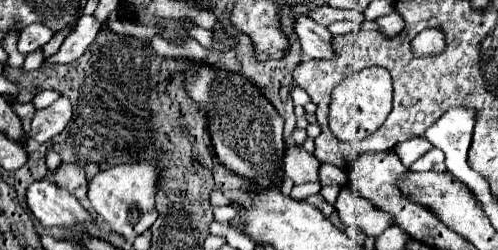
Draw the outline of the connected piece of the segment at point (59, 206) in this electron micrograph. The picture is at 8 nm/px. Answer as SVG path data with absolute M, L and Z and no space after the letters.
M49 179L35 181L27 187L27 207L43 227L69 227L75 233L83 233L83 223L91 219L89 211L69 191Z

